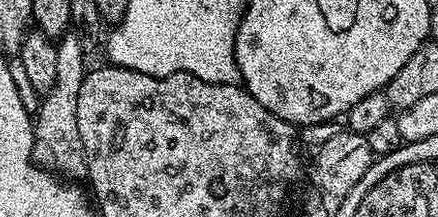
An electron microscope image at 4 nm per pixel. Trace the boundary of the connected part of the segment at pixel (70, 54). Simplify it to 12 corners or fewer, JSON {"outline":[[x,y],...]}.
{"outline":[[83,39],[57,42],[57,80],[33,118],[36,166],[67,180],[87,172],[77,96]]}

